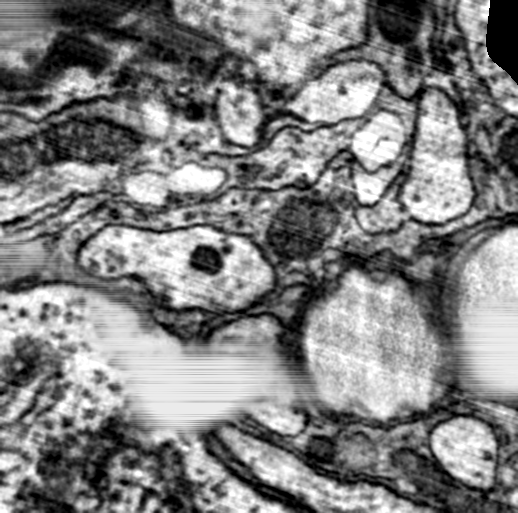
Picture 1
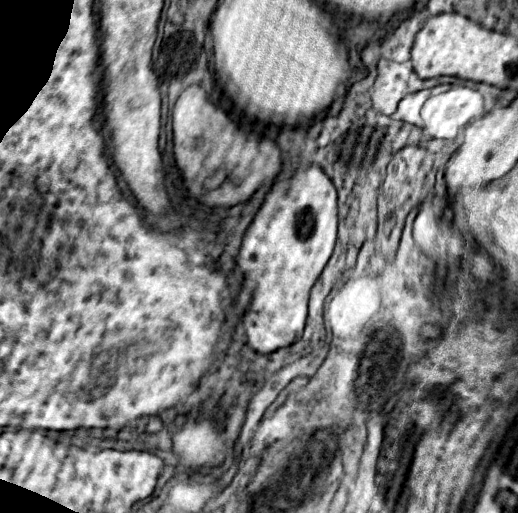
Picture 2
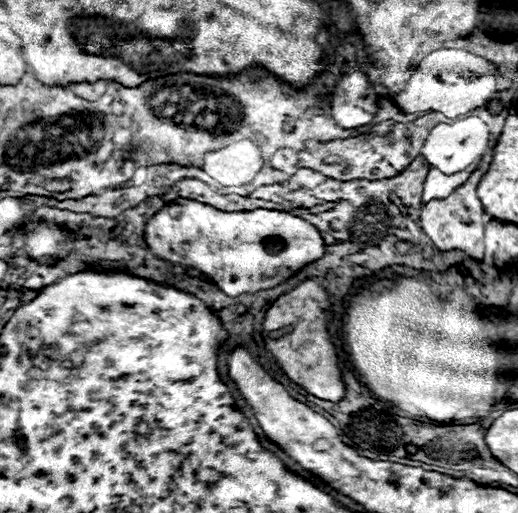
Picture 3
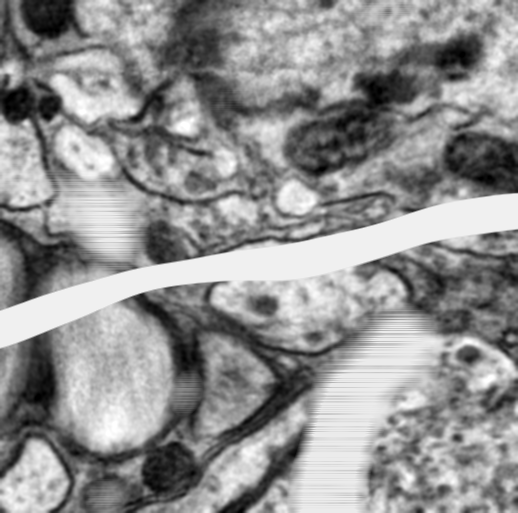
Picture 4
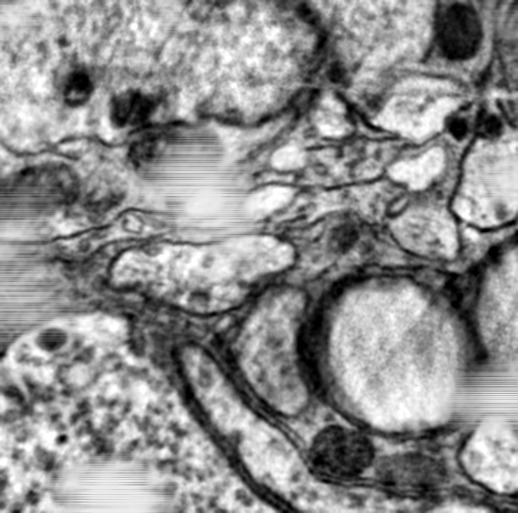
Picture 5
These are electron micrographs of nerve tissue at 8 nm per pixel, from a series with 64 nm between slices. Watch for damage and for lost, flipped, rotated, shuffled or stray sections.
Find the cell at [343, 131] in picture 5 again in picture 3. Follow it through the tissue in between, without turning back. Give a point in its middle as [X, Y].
[354, 103]

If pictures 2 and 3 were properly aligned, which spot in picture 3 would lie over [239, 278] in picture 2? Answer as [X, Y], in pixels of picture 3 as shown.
[211, 282]

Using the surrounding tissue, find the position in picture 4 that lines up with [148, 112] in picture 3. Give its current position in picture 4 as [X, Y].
[396, 142]

